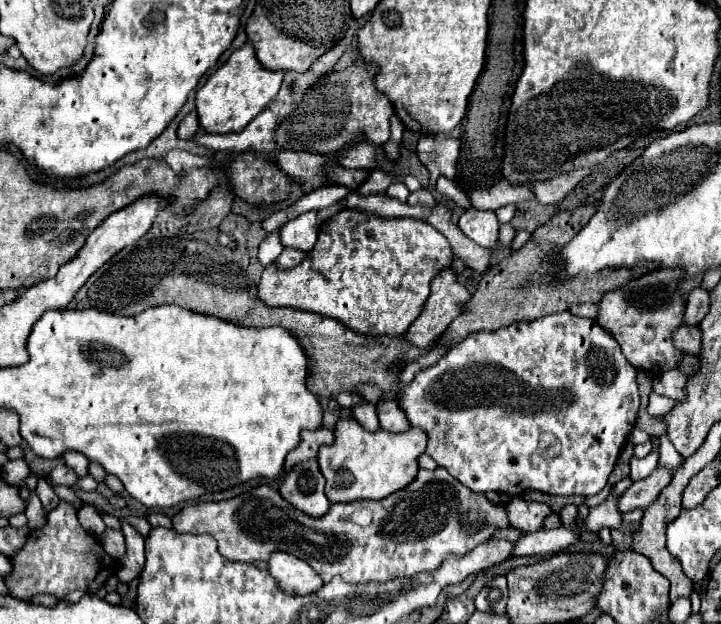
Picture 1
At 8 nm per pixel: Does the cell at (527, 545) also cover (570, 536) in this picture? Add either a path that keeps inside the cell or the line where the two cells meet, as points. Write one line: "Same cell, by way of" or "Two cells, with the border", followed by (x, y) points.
Same cell, by way of (537, 546)

